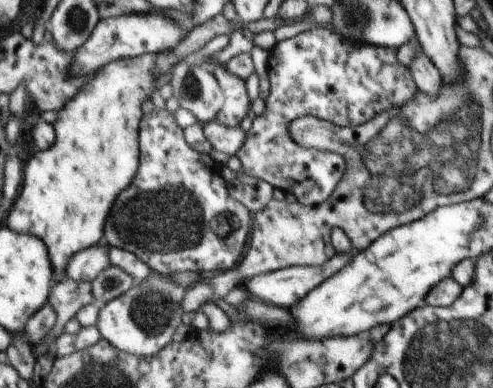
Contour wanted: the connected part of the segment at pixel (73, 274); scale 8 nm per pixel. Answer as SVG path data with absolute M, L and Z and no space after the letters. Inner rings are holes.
M104 241L75 253L67 265L67 277L77 282L91 282L110 266L109 253Z

